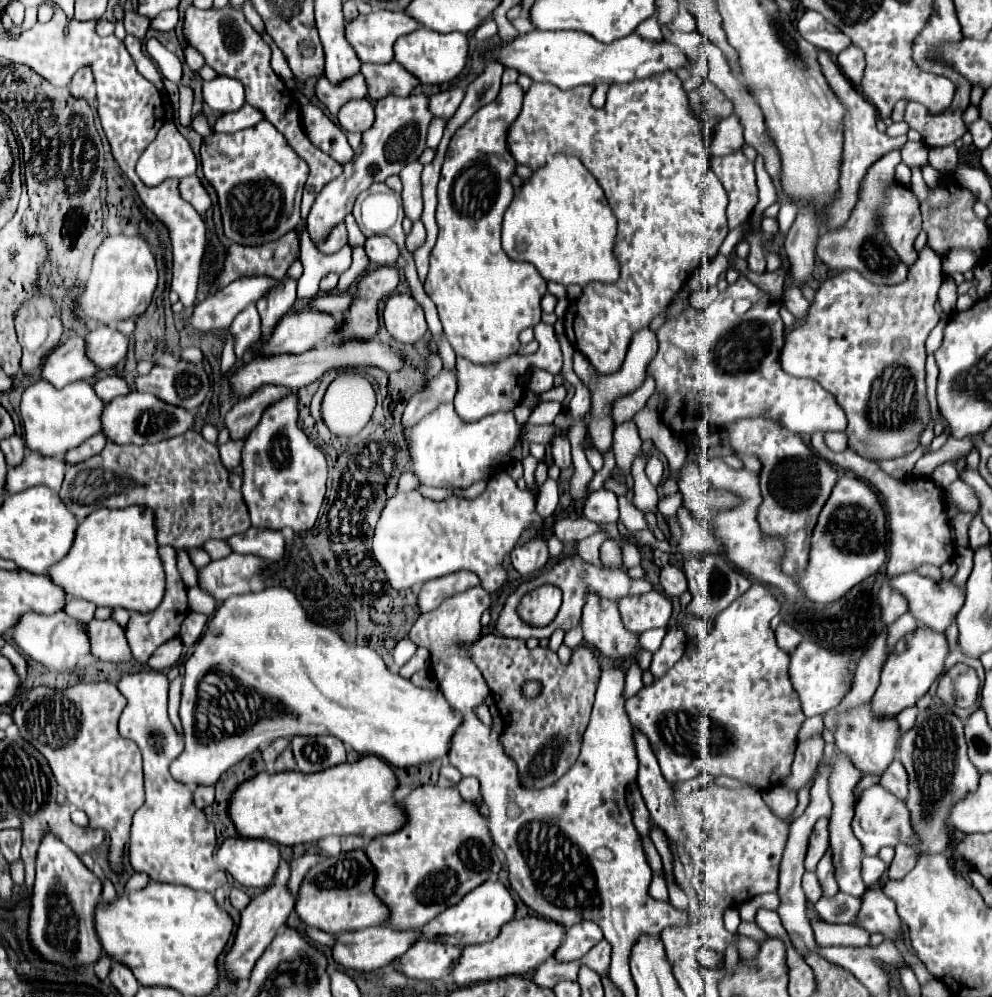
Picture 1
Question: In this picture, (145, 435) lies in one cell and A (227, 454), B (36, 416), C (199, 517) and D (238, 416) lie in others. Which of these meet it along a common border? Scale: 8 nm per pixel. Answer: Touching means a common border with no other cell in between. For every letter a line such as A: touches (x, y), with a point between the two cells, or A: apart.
A: apart
B: touches (100, 417)
C: touches (149, 442)
D: apart

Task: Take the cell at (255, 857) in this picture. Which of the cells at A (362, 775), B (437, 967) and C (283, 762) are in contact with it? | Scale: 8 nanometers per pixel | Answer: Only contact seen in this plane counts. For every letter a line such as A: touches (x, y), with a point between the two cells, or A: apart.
A: touches (259, 838)
B: apart
C: apart

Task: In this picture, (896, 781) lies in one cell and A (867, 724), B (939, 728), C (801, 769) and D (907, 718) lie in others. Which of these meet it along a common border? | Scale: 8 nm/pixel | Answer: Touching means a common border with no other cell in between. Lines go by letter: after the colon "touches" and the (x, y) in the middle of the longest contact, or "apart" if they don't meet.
A: touches (887, 766)
B: touches (907, 775)
C: apart
D: apart

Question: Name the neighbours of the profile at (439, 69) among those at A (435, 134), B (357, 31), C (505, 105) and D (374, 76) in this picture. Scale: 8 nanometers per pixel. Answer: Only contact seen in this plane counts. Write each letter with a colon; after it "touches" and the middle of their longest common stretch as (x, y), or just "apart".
A: apart
B: touches (396, 41)
C: apart
D: touches (407, 70)

